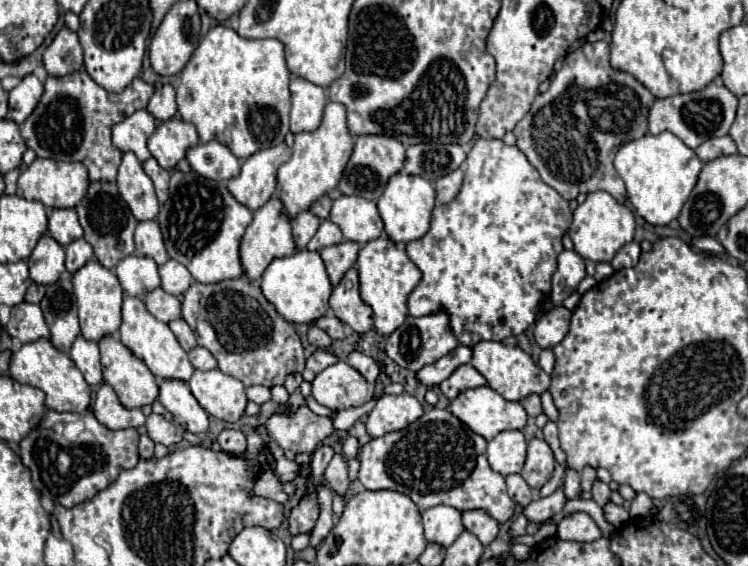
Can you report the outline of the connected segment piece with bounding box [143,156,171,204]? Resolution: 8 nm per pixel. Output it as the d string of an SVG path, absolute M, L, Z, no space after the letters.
M153 156L143 162L143 168L145 168L145 172L149 174L149 178L155 184L155 192L157 192L159 204L165 204L165 198L169 198L169 178L171 178L171 172L161 168Z

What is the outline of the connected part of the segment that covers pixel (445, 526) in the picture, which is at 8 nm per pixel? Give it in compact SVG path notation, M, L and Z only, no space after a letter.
M433 506L425 510L423 524L427 542L437 542L445 548L449 548L465 530L461 522L461 512L453 510L453 506Z

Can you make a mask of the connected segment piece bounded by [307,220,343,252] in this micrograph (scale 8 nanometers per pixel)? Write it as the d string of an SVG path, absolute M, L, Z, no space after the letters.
M323 220L323 222L319 224L319 230L317 230L315 236L311 238L311 242L307 244L307 248L309 248L311 252L315 252L315 250L321 250L321 248L325 248L325 246L339 244L339 242L343 242L343 234L341 234L339 226L333 224L331 220Z

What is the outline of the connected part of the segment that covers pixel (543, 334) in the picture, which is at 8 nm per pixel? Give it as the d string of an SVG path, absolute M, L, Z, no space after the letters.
M555 306L549 312L545 312L537 324L535 324L535 340L541 348L553 348L559 344L565 334L569 332L571 322L571 310L565 306Z

